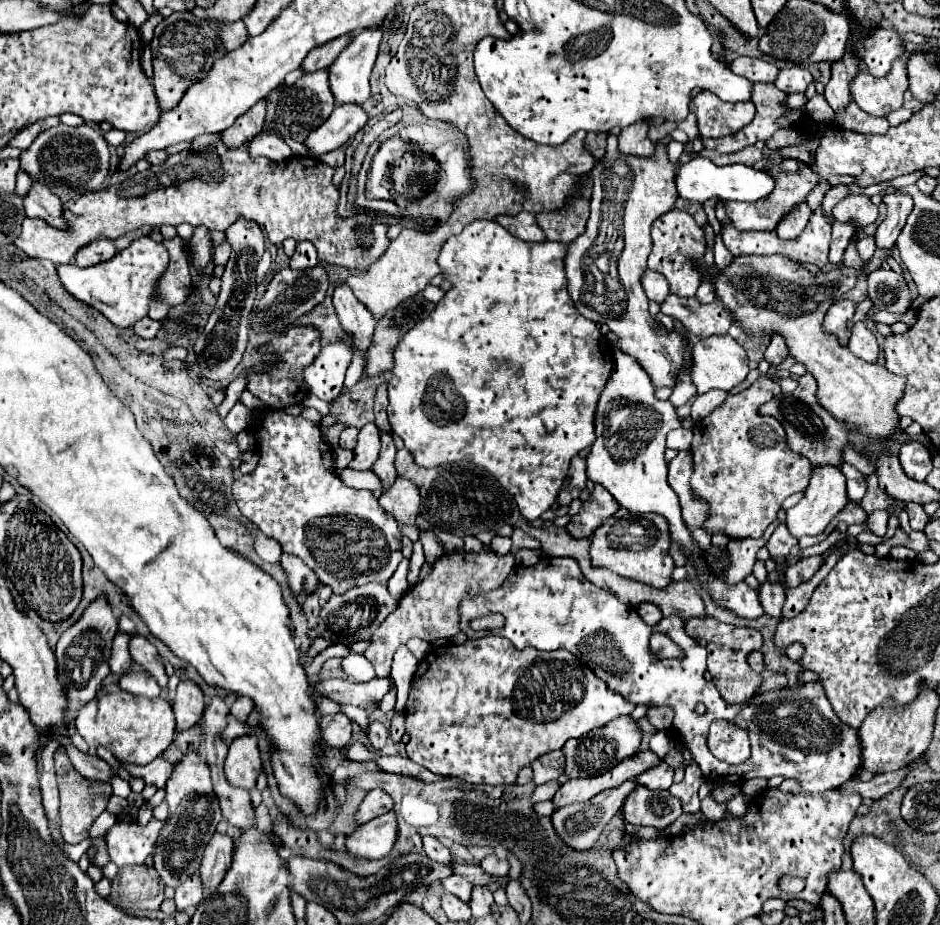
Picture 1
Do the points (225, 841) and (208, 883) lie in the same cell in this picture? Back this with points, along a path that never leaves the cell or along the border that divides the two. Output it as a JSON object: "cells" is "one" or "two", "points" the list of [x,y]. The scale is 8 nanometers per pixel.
{"cells":"one","points":[[213,852],[206,879]]}

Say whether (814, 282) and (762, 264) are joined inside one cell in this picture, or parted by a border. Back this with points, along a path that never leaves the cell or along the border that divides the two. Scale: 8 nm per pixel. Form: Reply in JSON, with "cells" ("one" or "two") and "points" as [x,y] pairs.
{"cells":"one","points":[[788,276]]}

